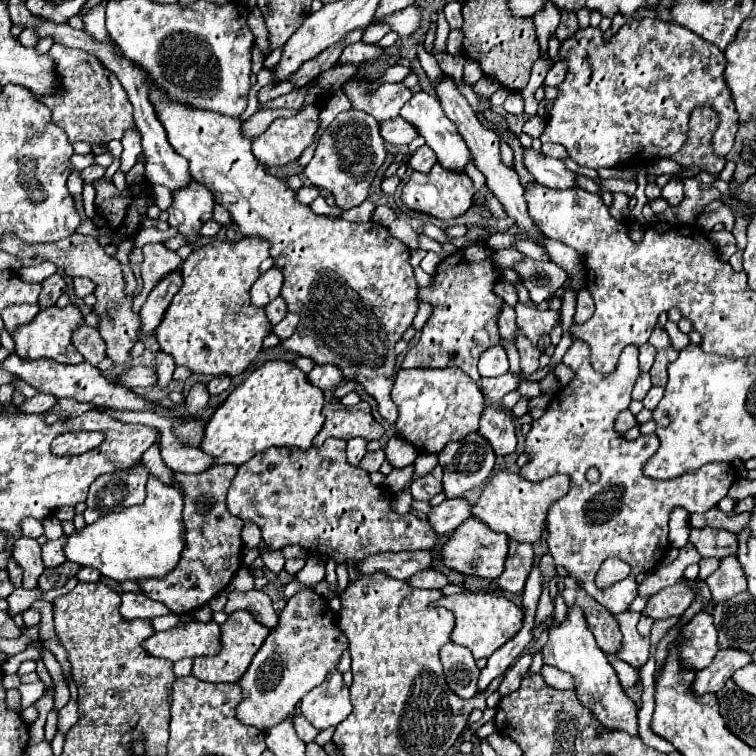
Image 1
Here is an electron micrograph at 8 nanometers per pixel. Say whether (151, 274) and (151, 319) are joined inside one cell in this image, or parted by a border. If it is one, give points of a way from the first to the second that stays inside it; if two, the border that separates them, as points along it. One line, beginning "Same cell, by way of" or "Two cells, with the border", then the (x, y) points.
Two cells, with the border (139, 313), (148, 295), (156, 288), (156, 285), (170, 273), (179, 271)

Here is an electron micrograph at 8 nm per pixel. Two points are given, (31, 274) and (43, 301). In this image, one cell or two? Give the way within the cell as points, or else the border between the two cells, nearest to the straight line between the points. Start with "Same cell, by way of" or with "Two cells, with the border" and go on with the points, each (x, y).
Two cells, with the border (42, 284), (42, 281), (45, 281), (46, 279), (48, 279), (48, 277), (55, 275), (58, 271)

